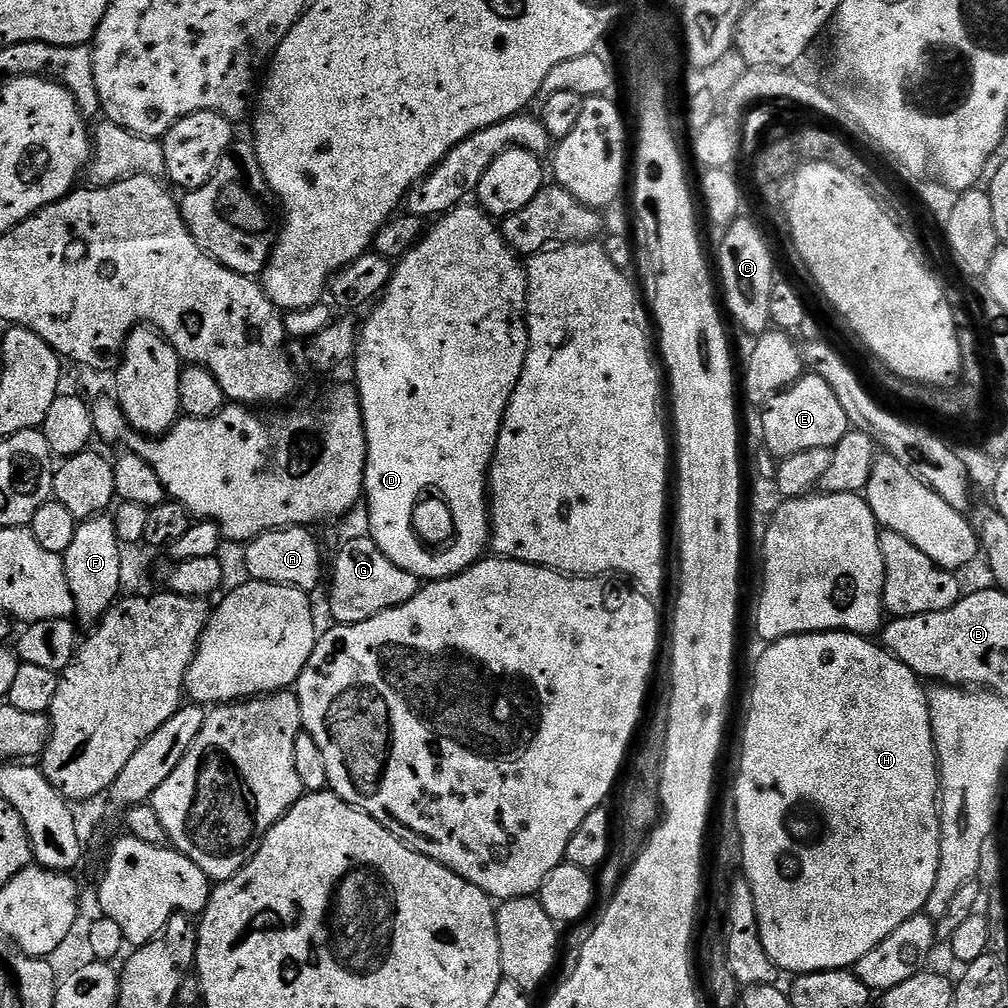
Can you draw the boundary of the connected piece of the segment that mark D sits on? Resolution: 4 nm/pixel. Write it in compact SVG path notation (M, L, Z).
M461 206L452 209L451 212L443 213L443 215L433 223L437 224L434 225L433 228L431 225L431 227L425 231L424 235L420 237L420 241L417 242L416 247L410 249L395 265L391 282L389 282L387 288L384 289L382 295L379 297L378 303L371 309L373 312L369 314L368 321L365 322L364 328L362 324L362 327L359 329L356 355L354 357L354 365L356 364L356 381L354 381L354 387L360 394L360 409L364 415L364 433L366 434L366 442L368 443L368 461L366 462L366 470L364 471L364 496L366 497L366 504L368 500L369 529L367 528L367 531L370 533L372 541L378 546L378 550L382 550L382 554L386 554L386 558L390 558L390 562L394 562L394 566L402 566L402 570L414 574L417 580L421 582L445 580L451 576L457 576L459 572L465 572L467 568L472 567L477 560L485 555L486 549L489 547L490 492L488 487L488 471L492 468L492 459L496 453L496 443L500 437L500 427L504 421L508 403L514 394L514 390L518 386L518 378L522 378L522 370L526 362L526 354L528 353L528 273L525 265L522 263L521 257L513 252L504 241L503 231L498 227L497 221L479 206L473 206L473 208L468 207L469 206Z

